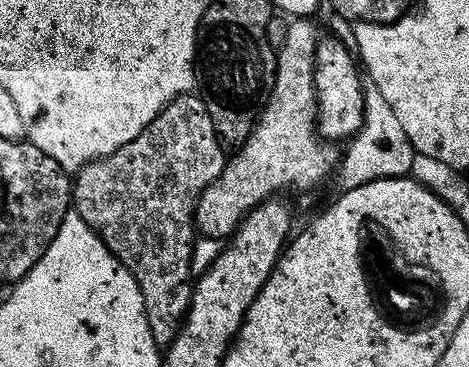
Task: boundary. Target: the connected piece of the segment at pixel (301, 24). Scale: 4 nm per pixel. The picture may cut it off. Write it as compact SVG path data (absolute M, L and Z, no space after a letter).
M296 17L294 20L288 22L287 31L283 34L283 43L277 46L275 79L273 80L273 88L269 92L269 100L263 106L263 111L259 114L259 118L255 121L255 126L249 132L247 139L243 141L238 150L234 151L234 153L224 161L221 176L217 176L217 180L213 180L213 184L209 184L203 189L195 205L195 228L202 237L215 238L218 240L230 239L231 235L235 233L235 229L239 226L239 221L241 221L254 206L266 202L269 198L282 195L282 190L307 190L310 186L317 185L327 173L330 175L332 171L336 169L337 163L340 161L340 151L335 151L334 148L331 147L334 145L321 140L317 129L317 115L315 112L315 48L321 41L320 35L315 35L314 21L312 21L310 17Z

